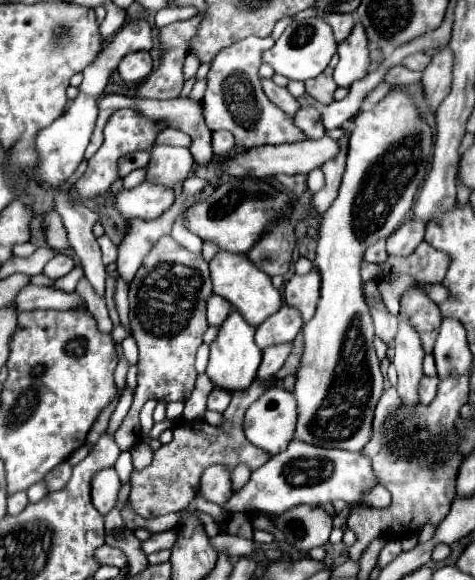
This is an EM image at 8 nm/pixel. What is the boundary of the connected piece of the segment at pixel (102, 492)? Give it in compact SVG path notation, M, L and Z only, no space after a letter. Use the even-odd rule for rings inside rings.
M107 468L95 474L91 482L91 500L101 516L107 516L117 506L119 488L121 488L121 480L115 468Z

